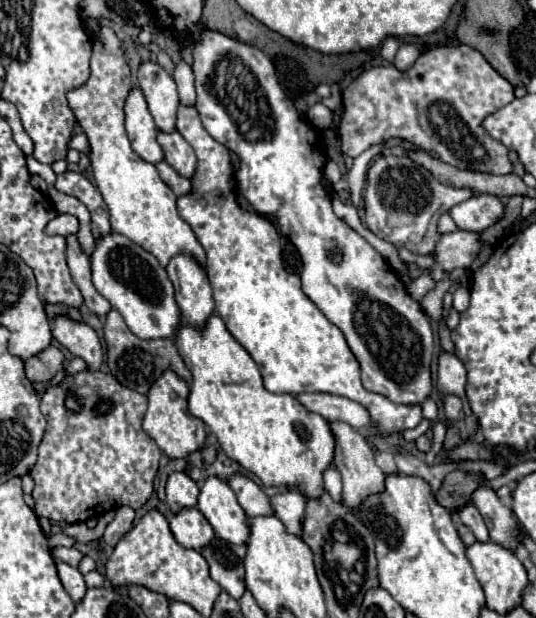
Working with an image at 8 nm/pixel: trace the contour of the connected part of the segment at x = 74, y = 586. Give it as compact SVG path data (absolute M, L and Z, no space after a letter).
M57 562L57 570L59 570L59 578L61 578L67 594L73 598L73 602L81 602L87 592L81 572L69 564L63 564L63 562Z

